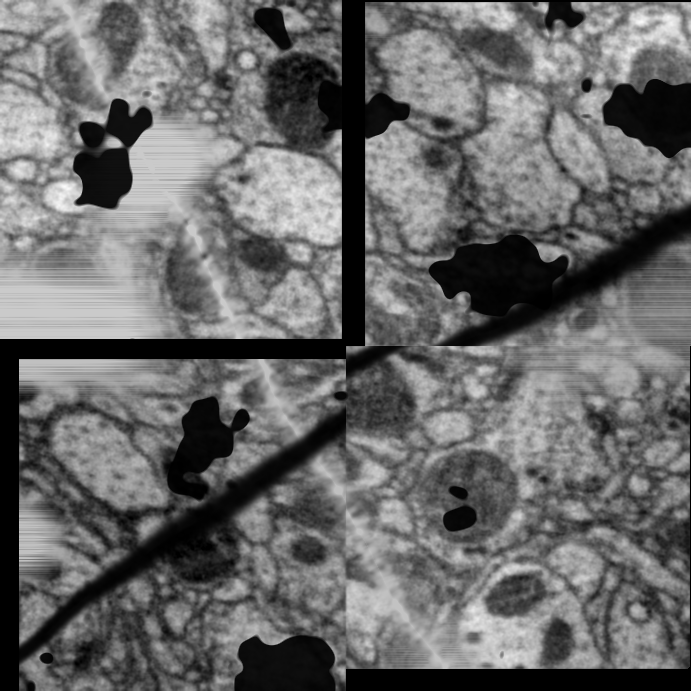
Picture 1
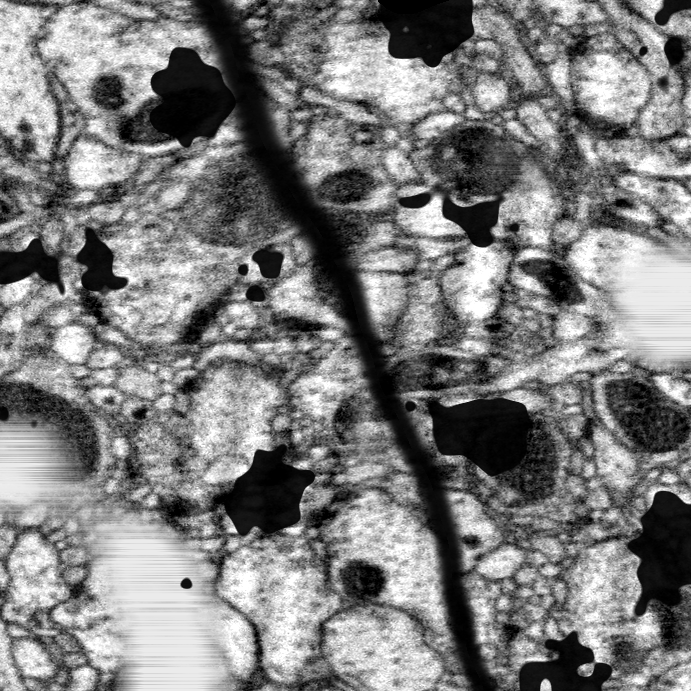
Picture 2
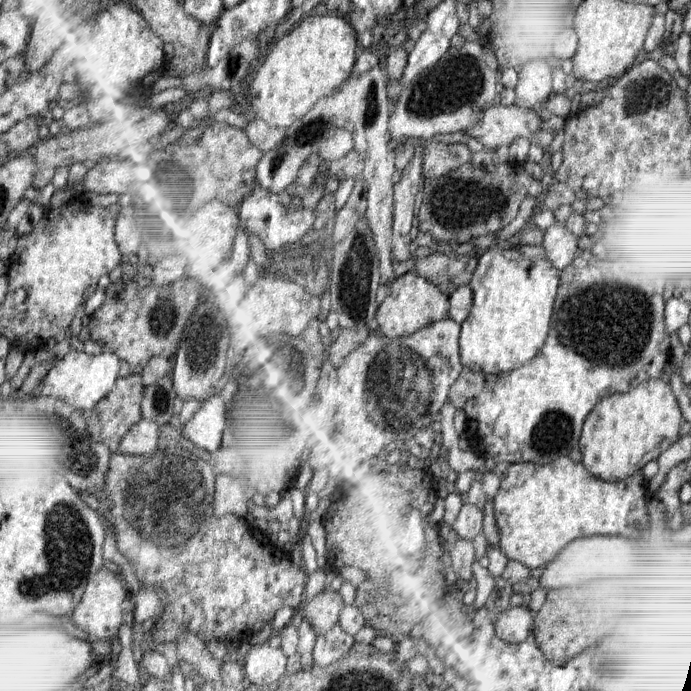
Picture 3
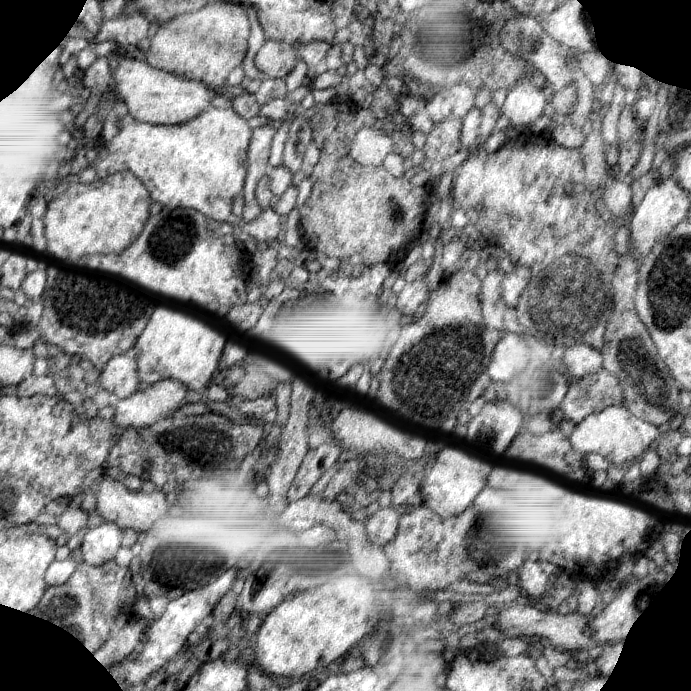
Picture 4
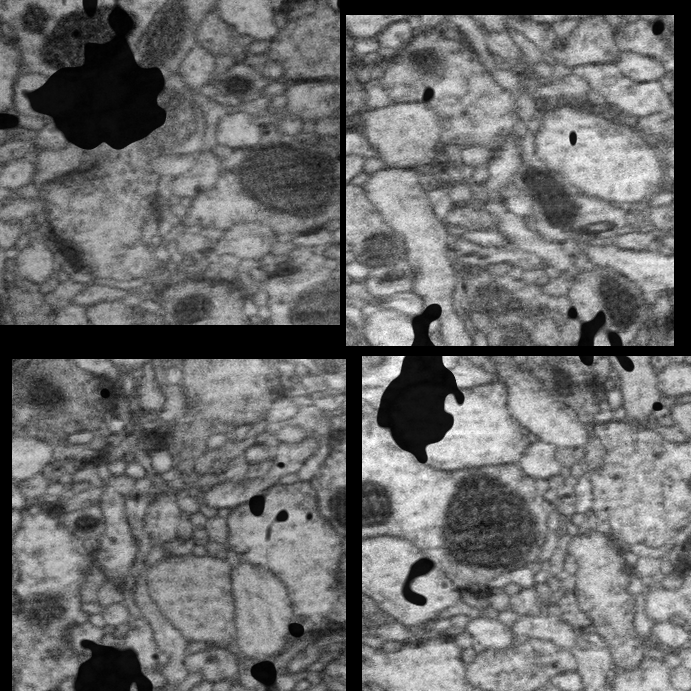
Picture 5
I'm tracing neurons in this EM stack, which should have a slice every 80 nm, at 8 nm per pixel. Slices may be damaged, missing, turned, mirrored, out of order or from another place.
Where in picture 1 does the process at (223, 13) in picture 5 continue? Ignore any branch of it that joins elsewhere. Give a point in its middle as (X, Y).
(362, 607)

